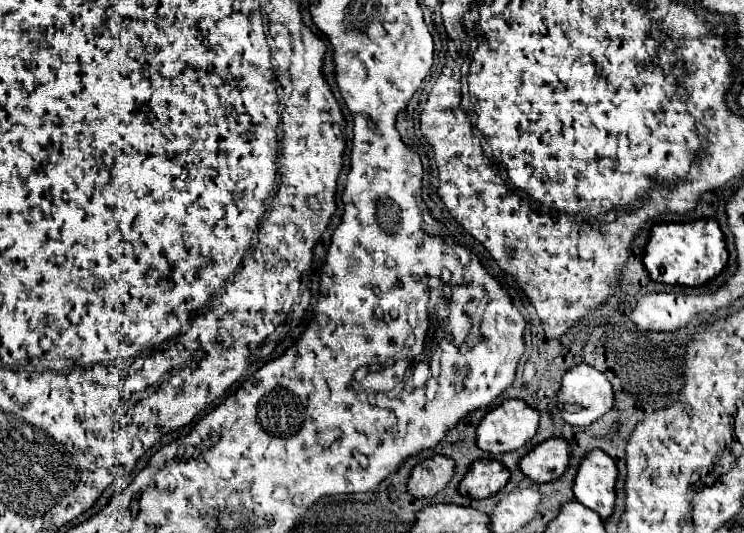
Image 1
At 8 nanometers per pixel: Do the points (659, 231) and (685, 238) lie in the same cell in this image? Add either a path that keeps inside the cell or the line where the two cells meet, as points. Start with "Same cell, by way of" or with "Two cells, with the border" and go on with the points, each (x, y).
Same cell, by way of (675, 243), (692, 249), (689, 239)

